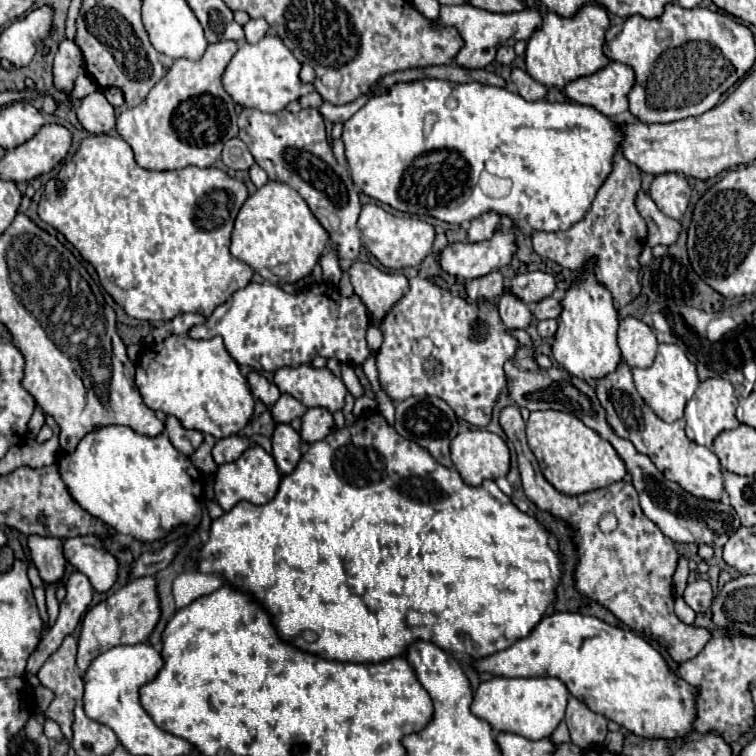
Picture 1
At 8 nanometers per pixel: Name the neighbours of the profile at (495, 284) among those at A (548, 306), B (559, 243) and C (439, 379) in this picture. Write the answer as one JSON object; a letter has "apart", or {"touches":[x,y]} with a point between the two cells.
{"A":"apart","B":"apart","C":{"touches":[478,300]}}

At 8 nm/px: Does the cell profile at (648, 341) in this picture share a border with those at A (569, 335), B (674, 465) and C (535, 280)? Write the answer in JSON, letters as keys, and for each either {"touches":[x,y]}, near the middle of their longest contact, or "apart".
{"A":{"touches":[616,341]},"B":{"touches":[627,364]},"C":"apart"}

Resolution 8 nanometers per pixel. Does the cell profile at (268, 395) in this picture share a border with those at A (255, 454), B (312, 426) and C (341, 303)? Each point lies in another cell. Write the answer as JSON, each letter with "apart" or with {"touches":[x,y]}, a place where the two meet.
{"A":"apart","B":"apart","C":{"touches":[253,369]}}

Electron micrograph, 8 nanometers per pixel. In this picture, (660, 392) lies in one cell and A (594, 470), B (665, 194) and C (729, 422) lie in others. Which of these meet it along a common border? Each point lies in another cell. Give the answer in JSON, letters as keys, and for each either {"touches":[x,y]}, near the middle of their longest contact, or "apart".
{"A":"apart","B":"apart","C":{"touches":[689,400]}}

